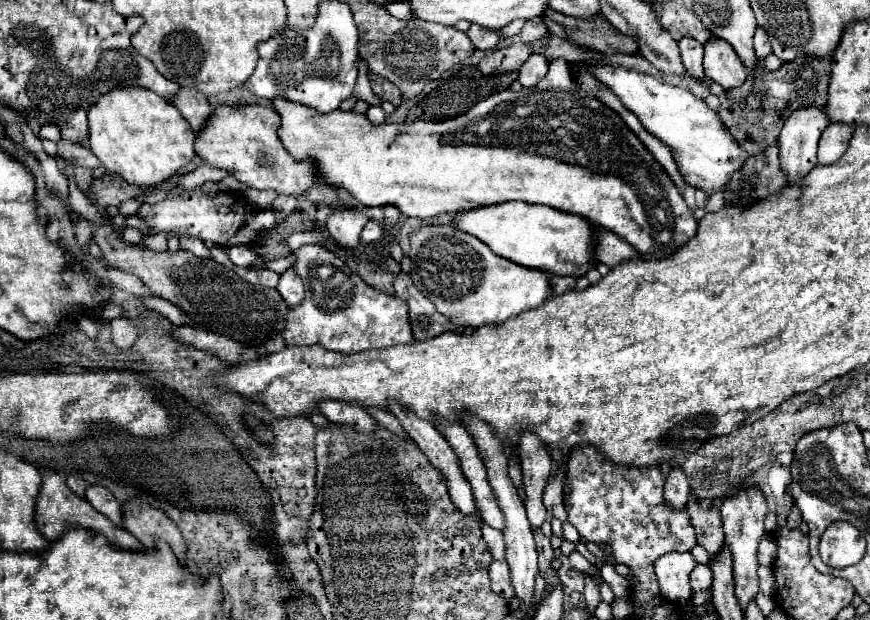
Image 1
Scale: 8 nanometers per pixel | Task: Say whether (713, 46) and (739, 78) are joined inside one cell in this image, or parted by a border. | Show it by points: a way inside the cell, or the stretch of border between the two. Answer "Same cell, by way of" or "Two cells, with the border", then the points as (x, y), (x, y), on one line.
Same cell, by way of (720, 68)

